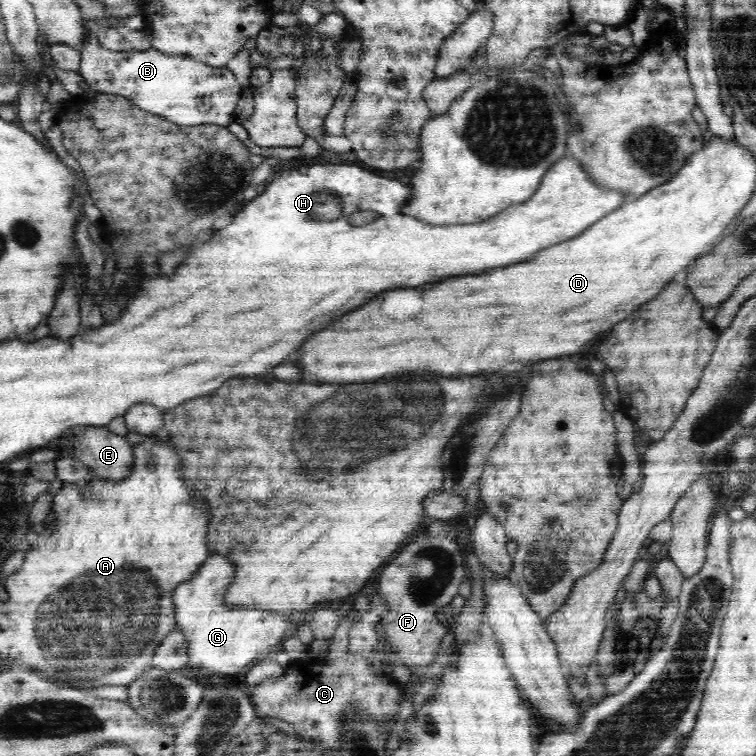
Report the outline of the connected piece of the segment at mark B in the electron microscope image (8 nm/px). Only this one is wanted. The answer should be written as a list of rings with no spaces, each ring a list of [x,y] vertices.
[[[85,20],[89,34],[87,42],[80,48],[81,65],[79,74],[90,86],[92,91],[98,93],[112,93],[125,96],[130,99],[138,108],[164,117],[170,122],[182,126],[196,126],[197,124],[219,124],[227,127],[236,121],[236,104],[242,98],[242,85],[238,83],[236,76],[227,68],[210,66],[206,63],[197,61],[188,55],[168,55],[156,49],[145,51],[124,51],[114,52],[100,45],[97,32],[91,30],[92,23]]]

